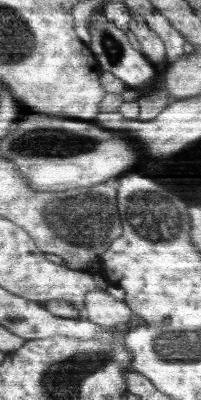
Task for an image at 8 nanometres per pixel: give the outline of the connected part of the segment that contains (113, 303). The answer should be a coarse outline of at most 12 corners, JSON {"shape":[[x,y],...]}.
{"shape":[[101,289],[89,292],[87,320],[105,328],[127,323],[131,310]]}

